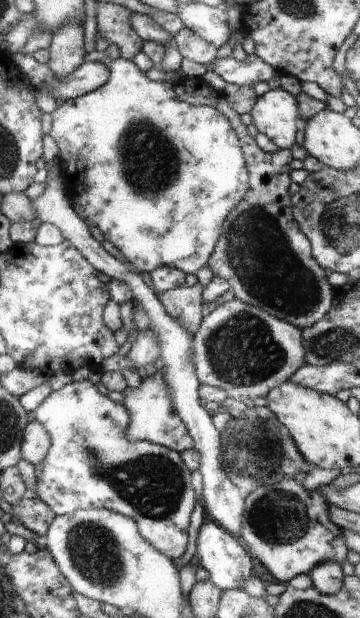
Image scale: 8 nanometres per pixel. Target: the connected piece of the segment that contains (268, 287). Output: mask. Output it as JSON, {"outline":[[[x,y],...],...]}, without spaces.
{"outline":[[[185,77],[180,82],[174,84],[175,92],[179,100],[191,105],[208,105],[230,121],[238,144],[242,149],[242,154],[246,163],[248,180],[248,192],[244,200],[232,209],[222,226],[220,238],[212,251],[209,263],[213,276],[224,278],[229,284],[230,290],[234,292],[235,298],[246,302],[252,306],[264,309],[264,312],[271,313],[272,316],[286,320],[303,330],[319,322],[327,312],[331,310],[335,302],[335,291],[327,277],[327,270],[323,269],[314,260],[311,252],[311,244],[308,237],[298,228],[295,216],[292,213],[292,204],[288,196],[288,186],[290,186],[290,148],[279,149],[278,152],[267,153],[254,142],[254,138],[246,132],[246,126],[240,122],[240,116],[228,104],[227,97],[221,91],[217,91],[204,79]]]}

